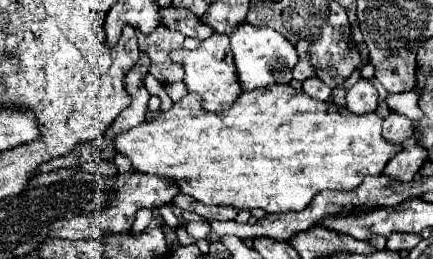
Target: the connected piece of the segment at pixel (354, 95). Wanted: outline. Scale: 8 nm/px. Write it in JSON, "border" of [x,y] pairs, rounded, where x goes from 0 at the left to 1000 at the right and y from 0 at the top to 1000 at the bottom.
{"border":[[[827,305],[818,336],[799,359],[799,421],[813,436],[850,436],[864,429],[873,405],[873,351],[855,305]]]}

